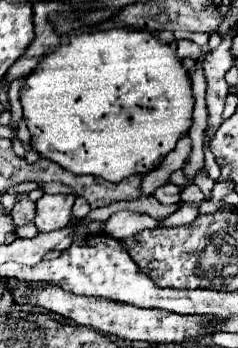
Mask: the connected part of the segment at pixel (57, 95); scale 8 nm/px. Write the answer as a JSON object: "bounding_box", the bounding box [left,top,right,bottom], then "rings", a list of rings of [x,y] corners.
{"bounding_box":[20,29,194,183],"rings":[[[108,29],[108,31],[94,31],[94,33],[80,33],[70,37],[66,43],[60,43],[60,47],[56,47],[56,51],[44,55],[44,59],[40,59],[40,63],[36,65],[36,69],[28,75],[24,87],[20,89],[20,103],[24,109],[24,123],[32,135],[30,143],[34,147],[34,151],[38,151],[42,157],[58,163],[60,167],[64,167],[66,171],[74,173],[74,175],[96,175],[102,177],[110,183],[120,183],[122,179],[130,177],[130,175],[144,175],[150,173],[152,169],[156,169],[162,159],[176,147],[178,139],[188,133],[188,129],[192,127],[192,109],[194,109],[194,95],[192,95],[192,81],[188,71],[182,65],[182,59],[178,59],[178,55],[174,53],[174,49],[160,41],[156,35],[148,33],[148,31],[138,31],[138,29]]]}

